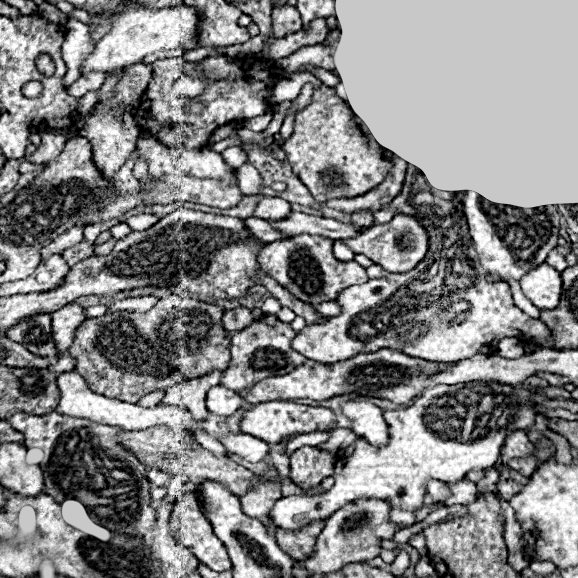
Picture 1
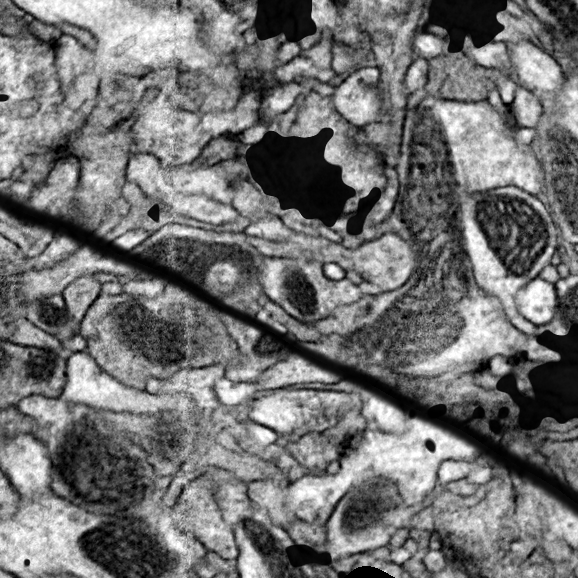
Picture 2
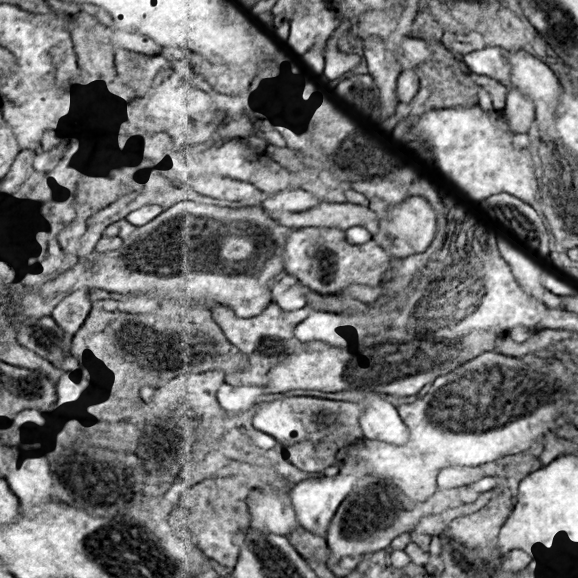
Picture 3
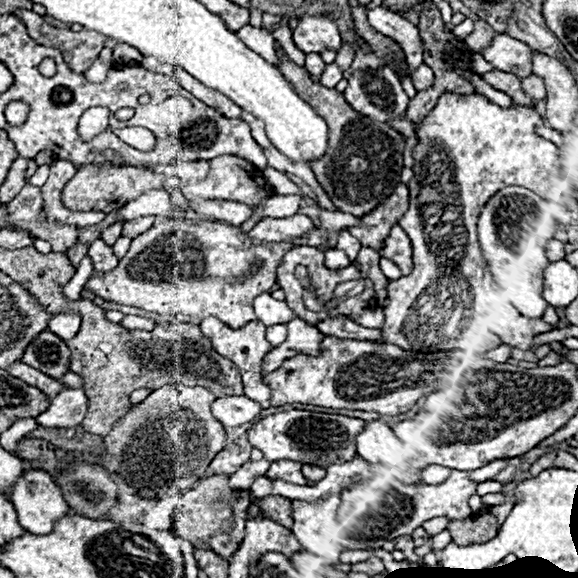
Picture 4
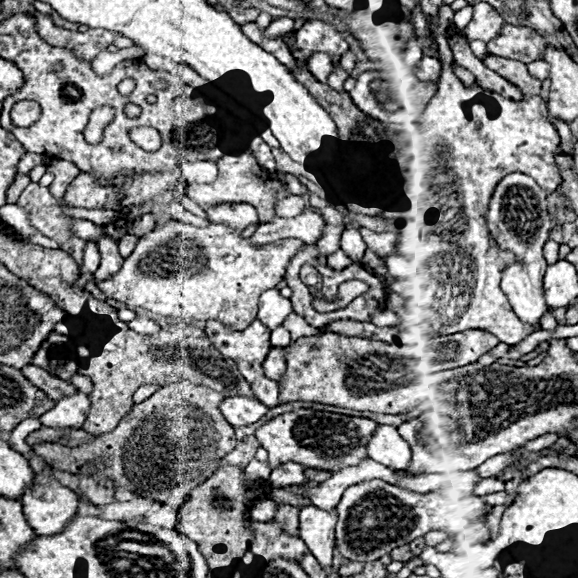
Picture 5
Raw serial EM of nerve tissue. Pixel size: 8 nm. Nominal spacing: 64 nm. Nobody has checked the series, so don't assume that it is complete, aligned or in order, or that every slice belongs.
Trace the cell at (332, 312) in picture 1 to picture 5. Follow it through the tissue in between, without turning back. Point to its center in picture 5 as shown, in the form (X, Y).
(387, 319)

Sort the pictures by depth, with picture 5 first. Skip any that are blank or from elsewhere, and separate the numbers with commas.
5, 4, 3, 2, 1

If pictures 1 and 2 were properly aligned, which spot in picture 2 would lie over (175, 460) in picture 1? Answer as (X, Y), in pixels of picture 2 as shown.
(182, 448)

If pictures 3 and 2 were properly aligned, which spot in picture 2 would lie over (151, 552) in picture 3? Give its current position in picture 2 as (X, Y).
(153, 547)

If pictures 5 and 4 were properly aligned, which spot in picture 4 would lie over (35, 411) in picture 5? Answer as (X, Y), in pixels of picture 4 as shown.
(30, 411)

